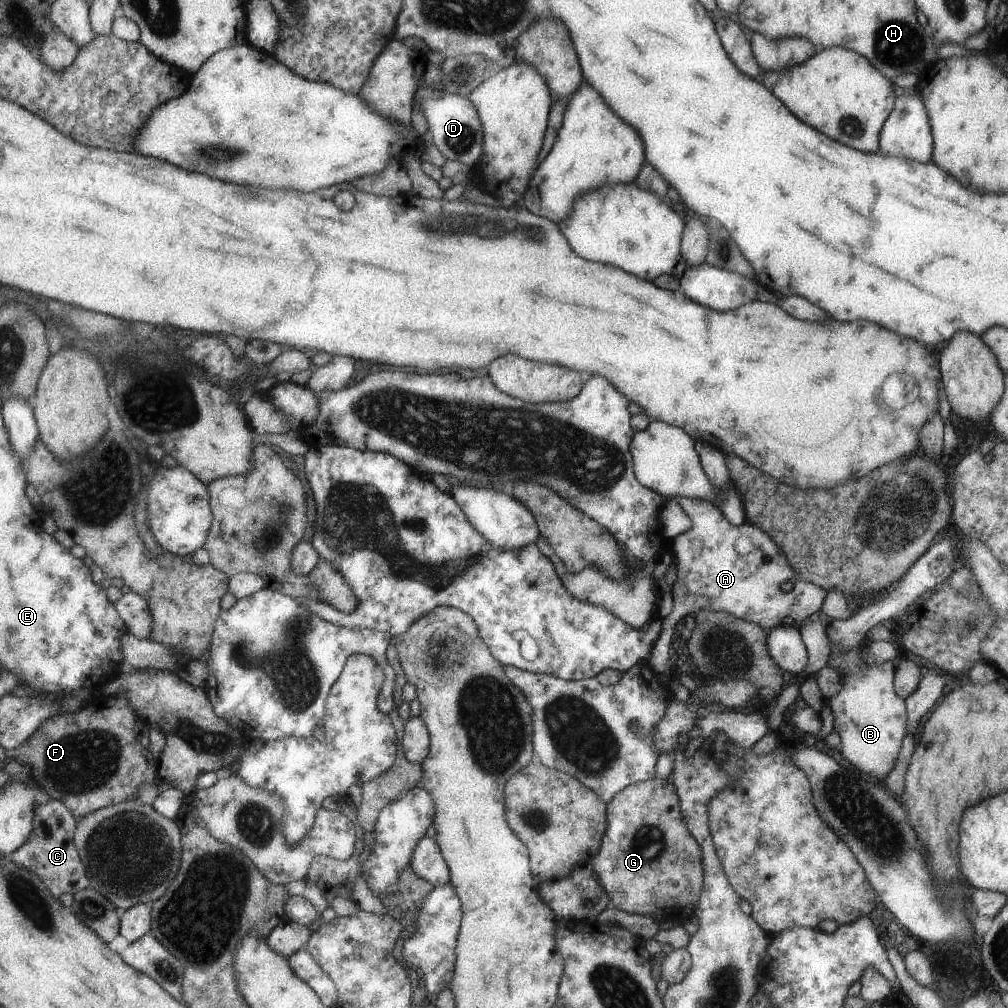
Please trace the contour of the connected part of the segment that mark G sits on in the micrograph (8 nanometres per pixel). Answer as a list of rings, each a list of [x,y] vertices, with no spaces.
[[[649,779],[640,781],[639,783],[631,783],[627,787],[623,787],[612,799],[609,799],[607,804],[607,830],[604,832],[600,840],[599,850],[593,856],[593,860],[589,862],[593,872],[596,873],[597,880],[603,885],[605,892],[608,893],[609,900],[613,903],[613,909],[617,909],[629,914],[645,915],[657,920],[665,922],[672,919],[679,924],[688,920],[693,914],[697,906],[700,892],[702,889],[703,872],[701,866],[701,850],[699,844],[695,842],[692,833],[688,831],[686,824],[683,824],[681,818],[682,812],[679,812],[679,797],[676,793],[676,787],[667,779]]]

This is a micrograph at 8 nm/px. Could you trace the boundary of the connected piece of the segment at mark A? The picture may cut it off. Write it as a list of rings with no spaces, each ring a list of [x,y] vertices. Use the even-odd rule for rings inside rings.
[[[680,497],[679,503],[688,513],[689,520],[693,522],[693,528],[689,528],[684,535],[676,536],[669,541],[668,545],[673,559],[672,567],[675,568],[675,584],[671,586],[673,594],[673,606],[671,612],[661,619],[661,628],[657,640],[653,643],[652,655],[645,661],[653,667],[656,675],[668,683],[670,677],[669,660],[667,647],[670,643],[671,634],[675,626],[686,616],[686,613],[695,613],[699,609],[707,609],[711,612],[728,612],[741,620],[753,620],[753,623],[760,625],[762,629],[769,629],[777,625],[794,625],[807,616],[817,612],[821,603],[824,602],[826,590],[820,585],[815,585],[809,581],[797,580],[795,570],[788,564],[787,558],[780,549],[779,545],[759,527],[753,523],[745,522],[739,526],[731,524],[723,513],[711,504],[709,500],[697,500],[697,498]],[[739,536],[746,536],[752,542],[752,550],[748,554],[739,554],[735,551],[735,540]],[[697,539],[701,543],[701,548],[695,550],[691,541]]]

